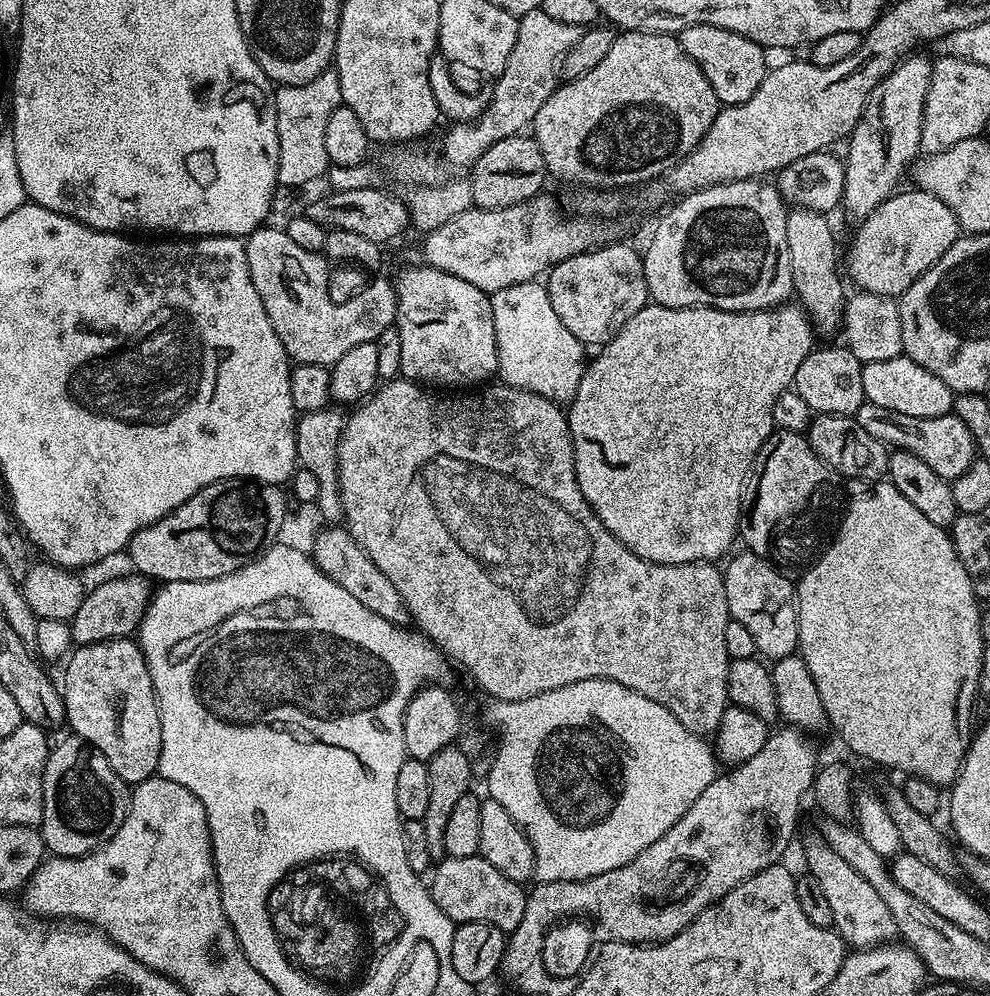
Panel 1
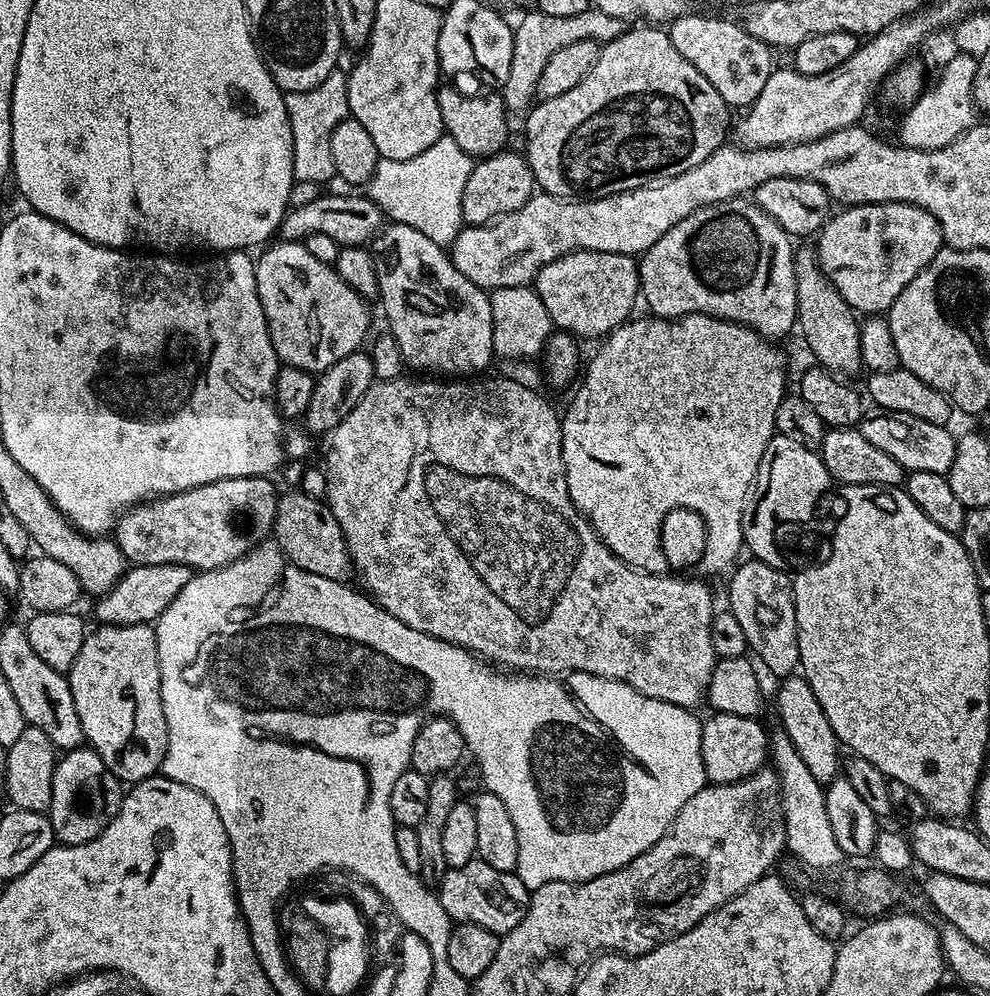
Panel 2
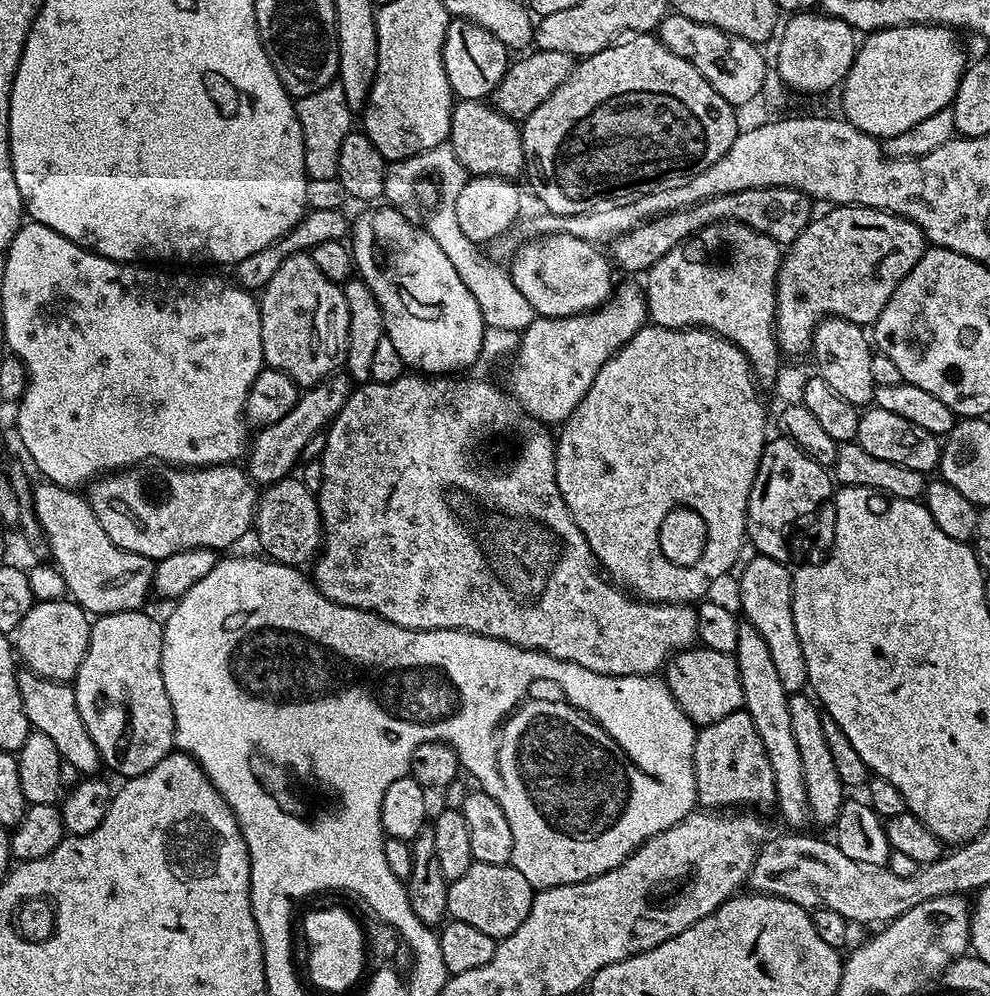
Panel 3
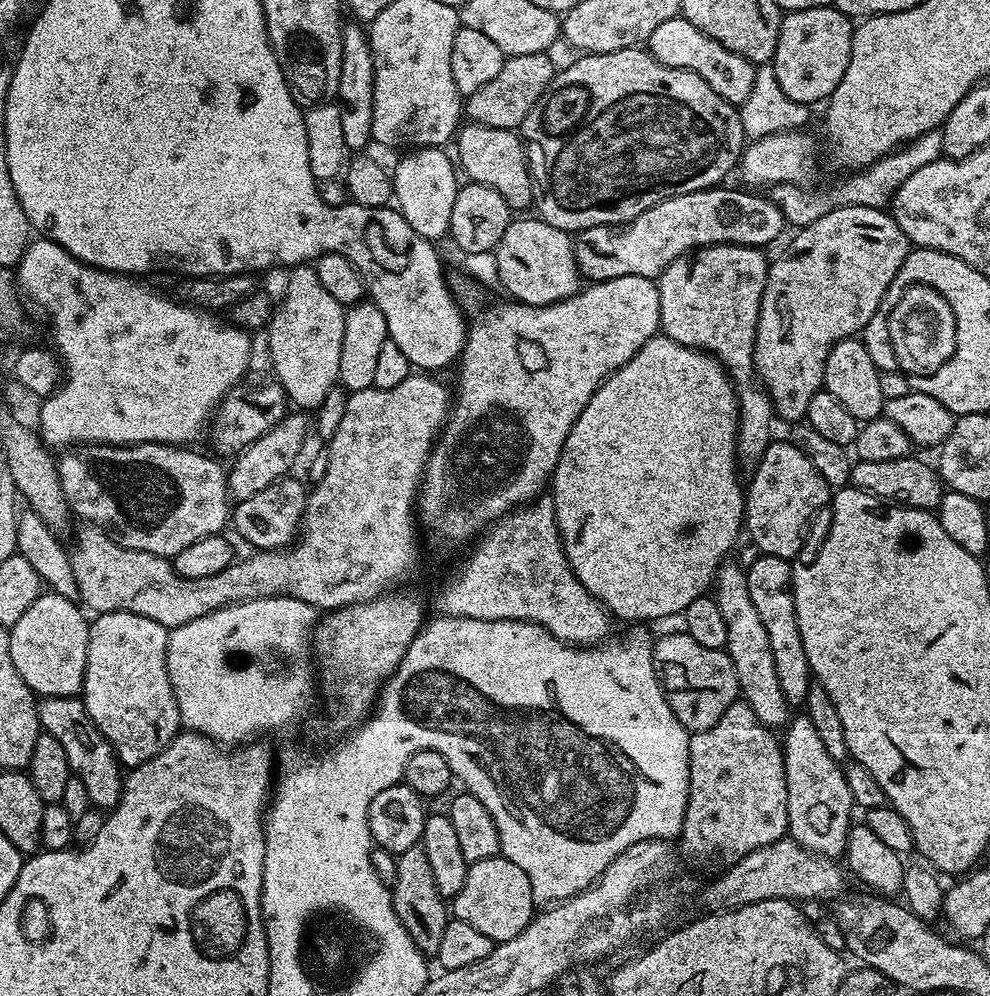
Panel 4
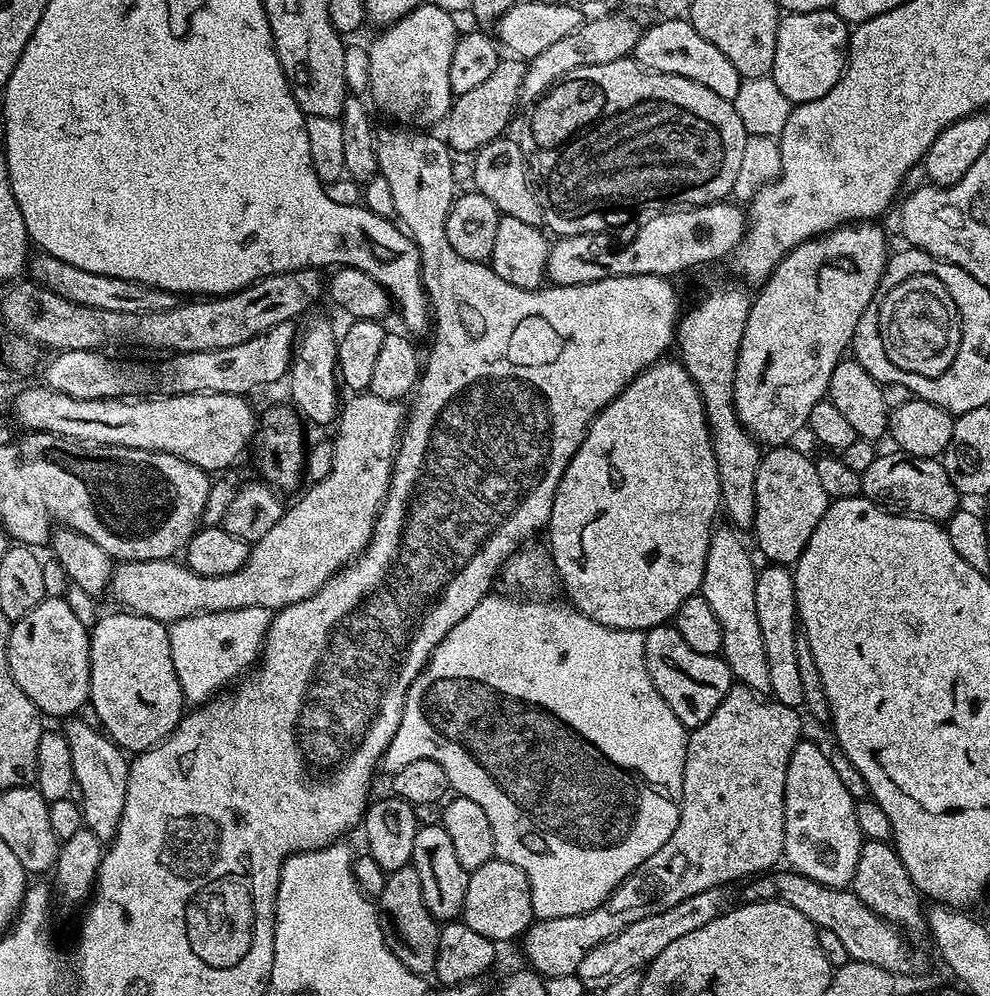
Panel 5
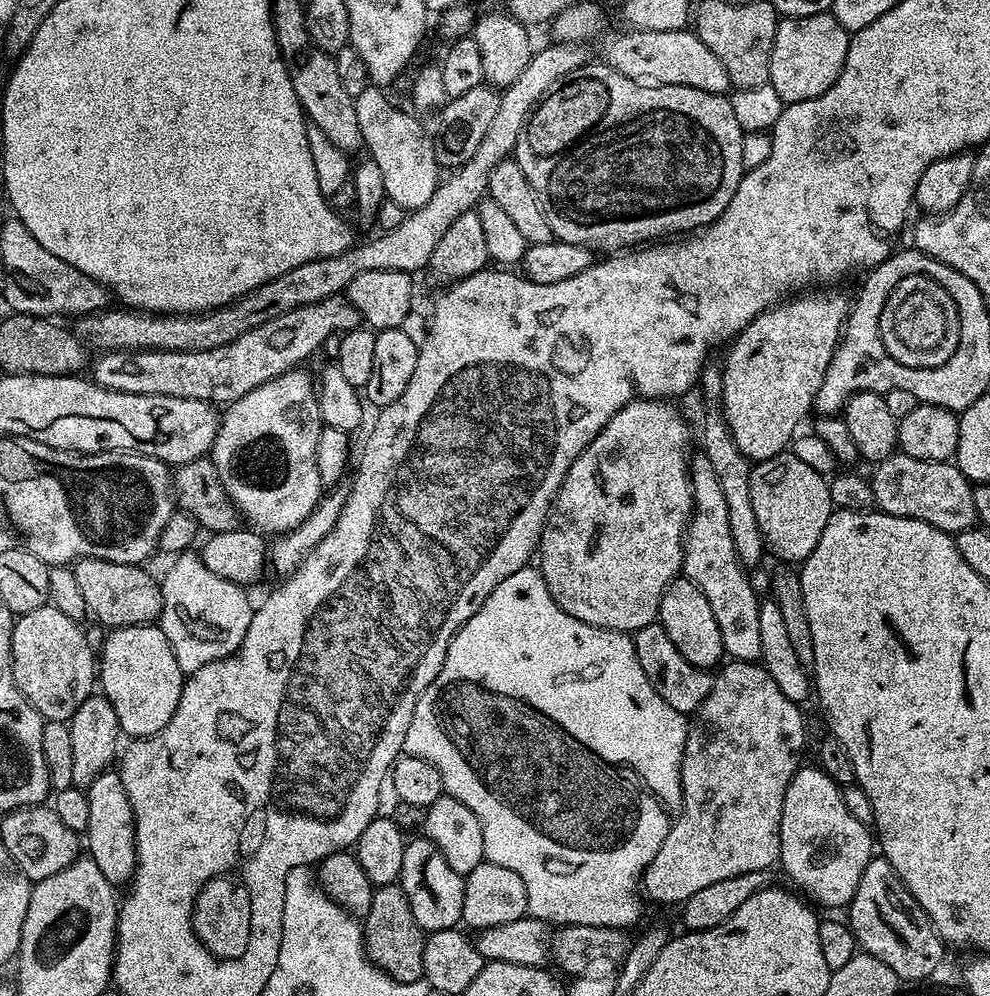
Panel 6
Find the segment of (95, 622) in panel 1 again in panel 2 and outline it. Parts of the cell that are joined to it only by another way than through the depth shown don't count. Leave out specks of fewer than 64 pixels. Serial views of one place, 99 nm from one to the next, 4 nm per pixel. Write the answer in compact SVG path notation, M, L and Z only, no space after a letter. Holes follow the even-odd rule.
M138 564L129 567L124 577L119 580L106 595L95 601L96 616L101 625L117 624L118 626L134 626L135 624L152 624L182 594L186 582L194 575L193 569L181 564Z

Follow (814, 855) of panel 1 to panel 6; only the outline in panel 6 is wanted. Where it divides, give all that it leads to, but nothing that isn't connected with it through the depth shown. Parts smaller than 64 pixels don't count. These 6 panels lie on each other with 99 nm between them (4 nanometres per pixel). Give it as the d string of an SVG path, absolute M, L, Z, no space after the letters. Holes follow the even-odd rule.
M696 454L690 460L692 479L692 518L684 529L684 563L682 572L706 594L706 602L718 618L718 630L722 630L722 646L725 653L733 660L760 660L762 637L758 627L761 597L756 597L752 584L748 581L749 573L740 563L734 550L734 537L730 534L730 510L722 494L722 485L710 458Z

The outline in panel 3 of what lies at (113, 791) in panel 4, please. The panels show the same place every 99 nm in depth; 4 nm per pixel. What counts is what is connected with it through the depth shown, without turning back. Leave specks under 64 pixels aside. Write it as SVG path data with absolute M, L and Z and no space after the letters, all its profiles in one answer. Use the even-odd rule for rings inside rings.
M27 670L17 671L18 694L22 698L22 710L26 710L29 725L35 731L47 734L58 746L58 754L69 769L77 768L80 774L96 774L101 771L102 761L98 746L94 746L94 738L86 730L86 722L82 722L82 714L78 714L76 689L71 683L58 680L43 680L38 674Z

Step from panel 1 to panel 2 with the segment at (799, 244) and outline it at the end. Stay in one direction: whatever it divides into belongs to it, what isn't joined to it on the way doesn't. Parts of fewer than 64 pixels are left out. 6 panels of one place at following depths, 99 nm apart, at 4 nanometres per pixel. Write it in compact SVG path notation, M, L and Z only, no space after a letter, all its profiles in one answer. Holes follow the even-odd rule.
M797 247L792 261L796 279L796 319L798 332L804 335L808 348L817 365L827 368L833 374L852 378L862 368L862 346L860 345L860 325L857 313L844 301L842 294L826 278L816 260L815 247Z

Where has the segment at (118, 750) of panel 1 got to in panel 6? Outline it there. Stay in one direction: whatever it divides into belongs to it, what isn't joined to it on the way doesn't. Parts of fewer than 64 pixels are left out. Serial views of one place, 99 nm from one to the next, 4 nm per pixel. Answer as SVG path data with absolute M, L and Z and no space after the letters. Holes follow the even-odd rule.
M150 623L114 628L107 635L104 649L98 652L98 684L118 714L121 733L128 738L158 734L174 718L186 679L166 634Z

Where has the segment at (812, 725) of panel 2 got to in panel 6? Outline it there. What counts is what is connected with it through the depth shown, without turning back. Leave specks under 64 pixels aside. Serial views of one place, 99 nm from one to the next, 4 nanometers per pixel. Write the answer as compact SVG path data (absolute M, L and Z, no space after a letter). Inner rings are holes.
M818 766L800 767L786 790L786 798L782 802L782 822L780 823L779 863L784 864L789 878L797 884L795 887L802 888L805 897L813 896L824 908L847 909L854 898L854 890L858 890L858 882L862 882L862 870L866 870L873 855L873 833L870 831L869 825L858 822L858 818L854 818L854 814L850 814L850 810L846 810L841 785L831 780Z

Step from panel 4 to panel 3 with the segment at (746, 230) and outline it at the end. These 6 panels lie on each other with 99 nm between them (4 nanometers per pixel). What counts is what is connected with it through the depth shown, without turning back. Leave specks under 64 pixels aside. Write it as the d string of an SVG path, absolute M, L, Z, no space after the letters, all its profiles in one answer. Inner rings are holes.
M755 188L754 190L738 190L734 194L715 196L703 200L689 208L677 212L667 212L664 216L655 216L644 224L639 224L634 230L616 236L610 241L610 259L617 269L624 272L647 273L648 269L664 258L670 250L679 248L686 240L692 239L696 233L706 226L717 224L723 220L737 220L753 228L758 234L769 236L775 244L791 246L798 234L806 230L806 226L814 219L813 201L805 192L793 188Z

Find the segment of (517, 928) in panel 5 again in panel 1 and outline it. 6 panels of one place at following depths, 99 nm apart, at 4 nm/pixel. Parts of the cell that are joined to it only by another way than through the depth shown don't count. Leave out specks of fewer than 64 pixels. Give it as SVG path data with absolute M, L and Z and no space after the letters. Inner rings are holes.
M479 854L466 858L445 855L444 859L435 865L431 876L430 891L434 902L438 910L442 910L442 914L446 914L446 918L450 918L455 925L490 922L501 928L505 934L511 934L518 922L522 922L522 914L526 914L528 892L525 885L494 870L494 866L490 866L490 862L486 862Z

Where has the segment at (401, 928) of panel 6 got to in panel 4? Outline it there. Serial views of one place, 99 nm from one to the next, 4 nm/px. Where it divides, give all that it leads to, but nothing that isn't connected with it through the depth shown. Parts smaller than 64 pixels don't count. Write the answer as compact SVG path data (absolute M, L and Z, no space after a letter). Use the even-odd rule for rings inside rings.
M420 845L410 846L410 850L396 856L398 878L390 886L394 914L406 926L406 934L414 938L414 946L423 956L435 958L438 946L442 946L442 934L446 934L446 926L450 919L450 908L445 897L441 896L438 886L434 886L434 873L430 870L430 858L426 858L426 850Z

